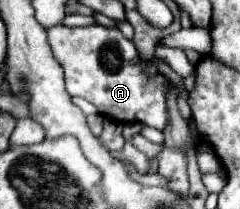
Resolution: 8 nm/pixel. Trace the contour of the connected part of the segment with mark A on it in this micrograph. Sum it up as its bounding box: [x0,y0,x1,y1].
[48,24,172,130]

